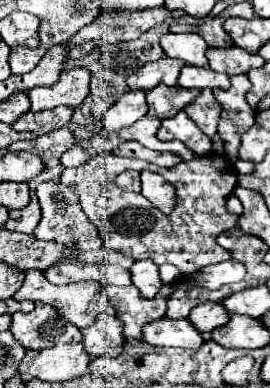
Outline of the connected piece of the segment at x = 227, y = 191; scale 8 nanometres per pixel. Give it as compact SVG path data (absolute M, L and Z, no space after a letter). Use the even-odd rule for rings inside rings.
M102 153L76 169L64 169L60 181L68 185L76 195L80 195L80 207L98 227L104 243L120 251L122 255L132 257L134 261L150 259L156 265L172 263L180 269L182 275L192 275L206 265L230 259L230 253L216 243L216 237L220 233L236 227L238 223L238 215L226 209L226 199L236 187L236 169L224 157L198 157L192 161L184 161L172 169L162 169L146 161ZM132 167L156 171L174 185L176 205L170 213L162 213L160 209L156 209L144 195L124 193L108 183L108 179Z

